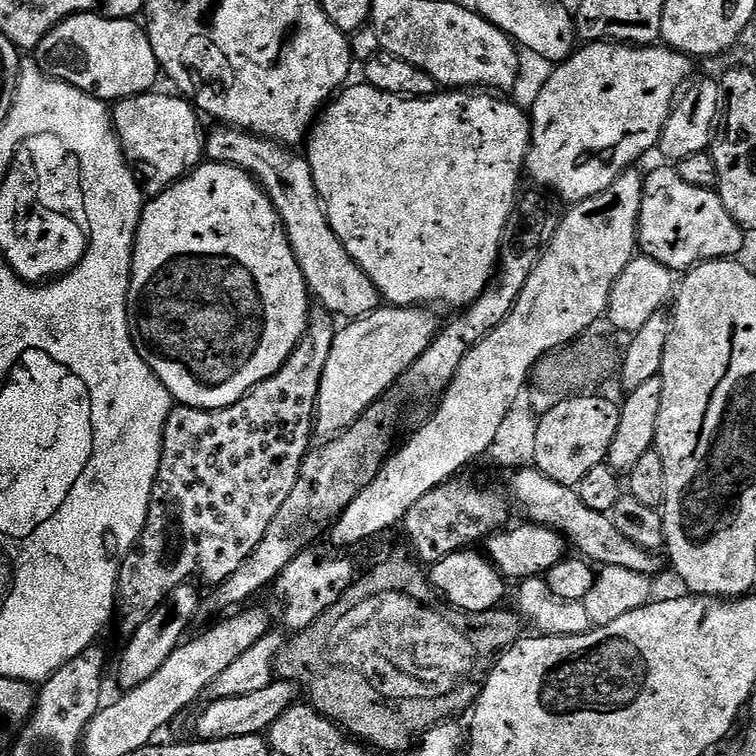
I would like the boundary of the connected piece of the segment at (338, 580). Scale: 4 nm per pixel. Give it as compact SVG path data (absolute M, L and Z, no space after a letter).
M316 550L299 552L280 575L278 587L288 595L288 624L293 633L309 628L315 620L319 620L321 614L336 604L356 580L358 570L344 557L347 555L332 555L336 556L323 560Z

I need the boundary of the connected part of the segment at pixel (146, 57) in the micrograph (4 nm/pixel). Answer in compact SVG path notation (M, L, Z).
M95 11L80 12L60 24L55 24L50 34L42 38L42 42L34 49L35 63L50 79L66 82L105 102L141 96L142 93L153 91L157 87L156 75L159 77L162 69L156 61L154 46L150 46L147 31L138 25L136 20L111 20L110 17Z

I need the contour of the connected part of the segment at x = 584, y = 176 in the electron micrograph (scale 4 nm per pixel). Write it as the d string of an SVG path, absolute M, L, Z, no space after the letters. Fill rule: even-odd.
M588 42L577 47L566 61L551 69L553 72L530 107L532 141L528 147L527 179L532 179L536 183L533 185L547 190L553 197L561 196L568 206L602 194L602 190L635 165L632 163L639 156L659 145L678 93L685 87L684 79L692 72L692 64L689 57L667 46Z

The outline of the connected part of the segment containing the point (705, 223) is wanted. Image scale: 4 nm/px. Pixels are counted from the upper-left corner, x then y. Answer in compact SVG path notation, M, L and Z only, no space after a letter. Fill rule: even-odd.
M664 166L668 168L656 168L652 173L644 176L644 193L642 194L642 206L640 207L640 231L638 233L638 248L643 255L654 258L654 262L662 262L662 266L672 269L673 273L684 274L689 270L696 268L700 264L706 263L708 260L726 260L729 258L739 257L740 251L744 248L744 239L746 233L744 229L739 228L734 222L734 218L730 218L730 214L726 210L726 206L722 206L719 195L711 188L699 188L698 186L690 186L690 182L684 182L679 176L677 169L672 166Z

